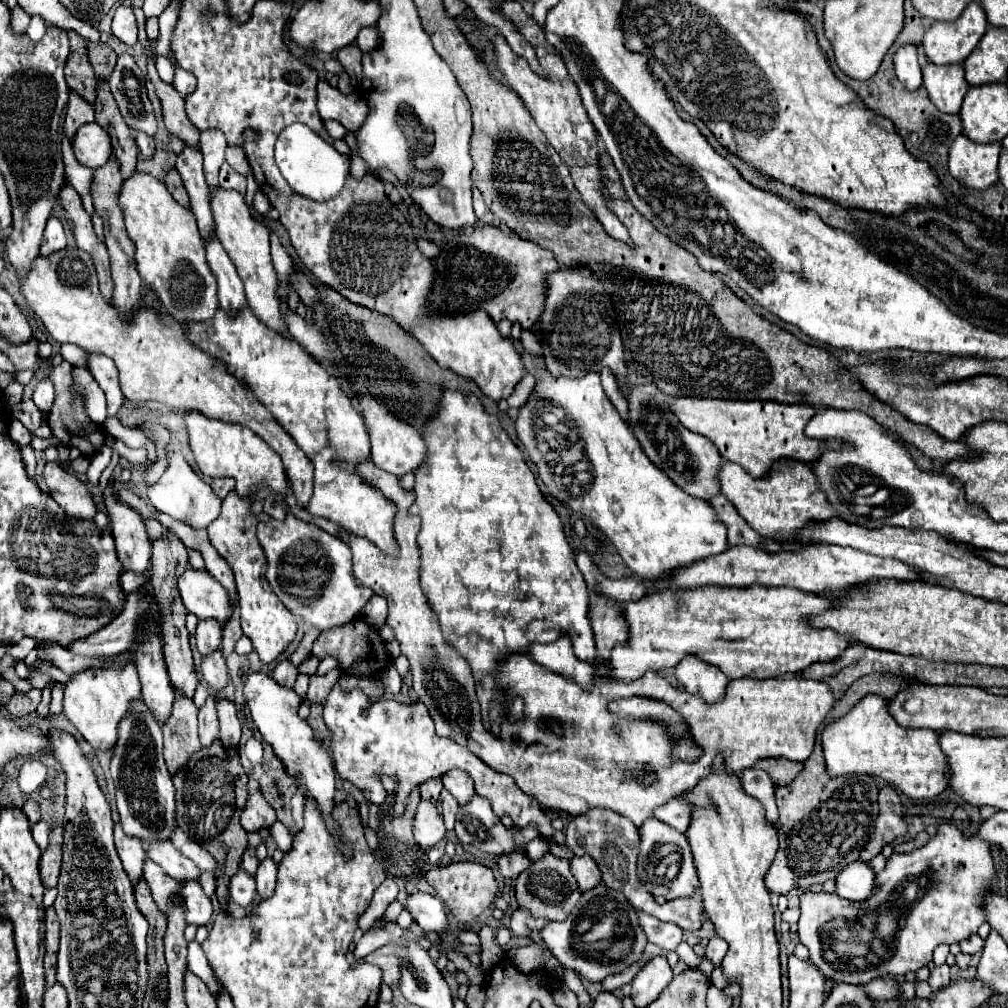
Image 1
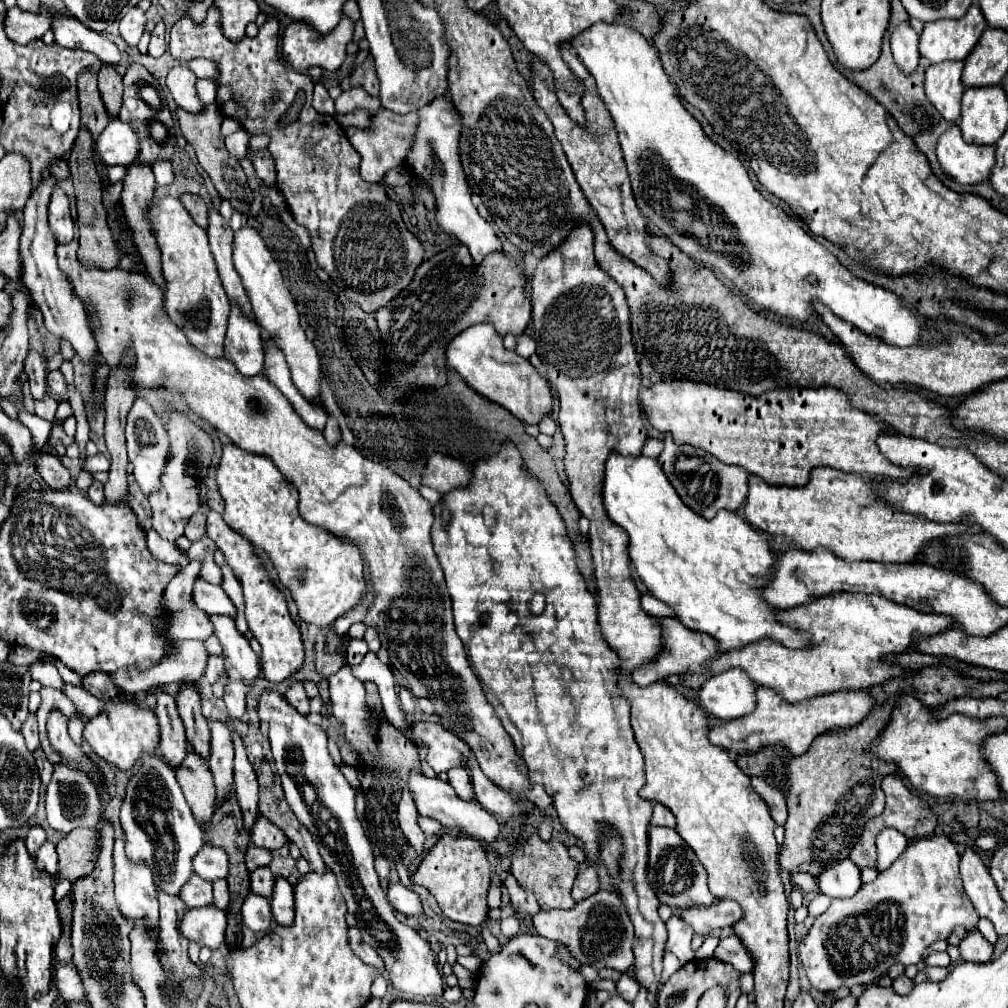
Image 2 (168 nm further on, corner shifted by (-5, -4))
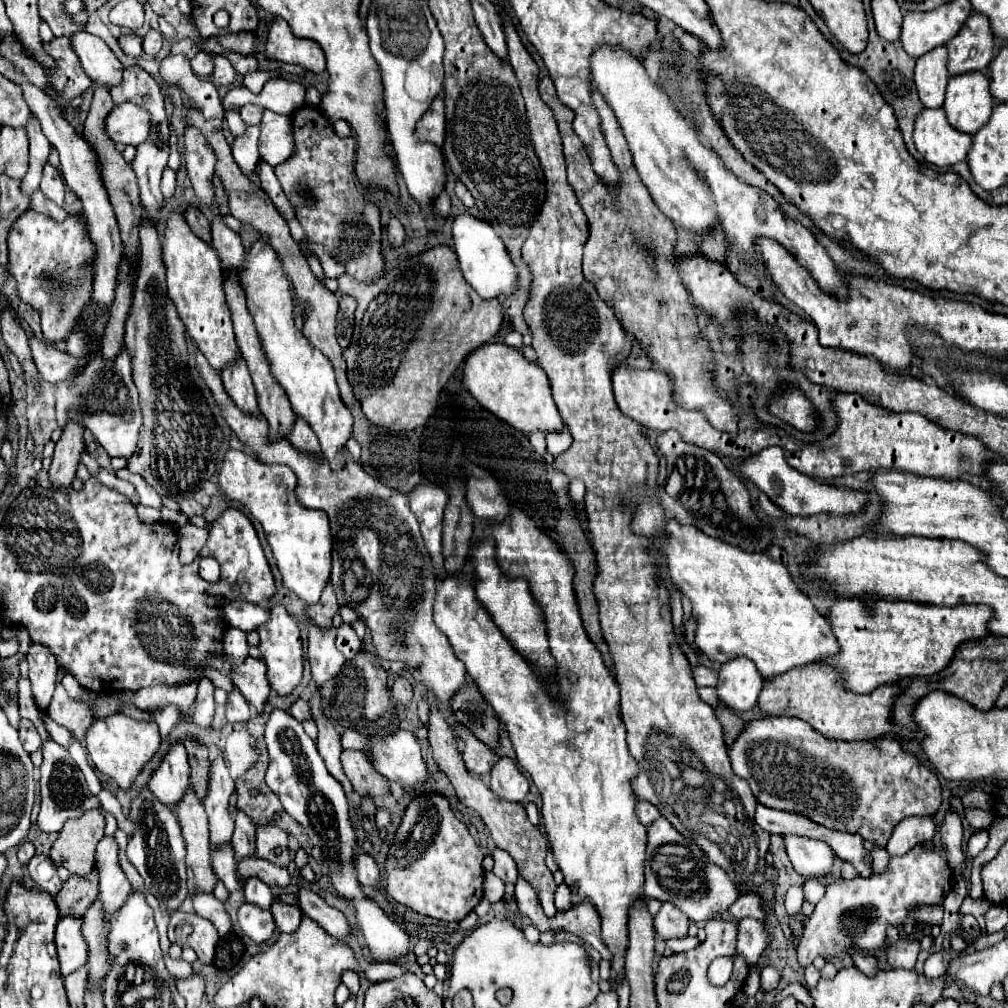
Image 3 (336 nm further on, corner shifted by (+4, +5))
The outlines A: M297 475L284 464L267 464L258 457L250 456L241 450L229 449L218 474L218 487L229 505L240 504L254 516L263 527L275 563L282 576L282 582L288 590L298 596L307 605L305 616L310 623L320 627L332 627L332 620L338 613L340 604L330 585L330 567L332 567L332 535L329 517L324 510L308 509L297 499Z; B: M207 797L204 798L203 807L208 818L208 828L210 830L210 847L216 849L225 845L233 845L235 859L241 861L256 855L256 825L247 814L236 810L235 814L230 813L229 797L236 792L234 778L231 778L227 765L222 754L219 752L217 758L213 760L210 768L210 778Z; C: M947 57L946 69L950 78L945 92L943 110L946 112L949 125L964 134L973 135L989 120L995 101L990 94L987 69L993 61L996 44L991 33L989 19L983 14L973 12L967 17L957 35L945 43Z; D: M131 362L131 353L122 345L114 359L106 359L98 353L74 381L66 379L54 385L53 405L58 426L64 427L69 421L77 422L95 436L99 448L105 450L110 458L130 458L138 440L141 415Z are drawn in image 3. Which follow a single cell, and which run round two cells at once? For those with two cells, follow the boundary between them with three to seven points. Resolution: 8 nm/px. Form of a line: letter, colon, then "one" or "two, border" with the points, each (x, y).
A: two, border (329, 583), (324, 586), (317, 601), (307, 606)
B: two, border (235, 814), (233, 829), (231, 843)
C: two, border (984, 72), (981, 70), (966, 71), (950, 76)
D: one

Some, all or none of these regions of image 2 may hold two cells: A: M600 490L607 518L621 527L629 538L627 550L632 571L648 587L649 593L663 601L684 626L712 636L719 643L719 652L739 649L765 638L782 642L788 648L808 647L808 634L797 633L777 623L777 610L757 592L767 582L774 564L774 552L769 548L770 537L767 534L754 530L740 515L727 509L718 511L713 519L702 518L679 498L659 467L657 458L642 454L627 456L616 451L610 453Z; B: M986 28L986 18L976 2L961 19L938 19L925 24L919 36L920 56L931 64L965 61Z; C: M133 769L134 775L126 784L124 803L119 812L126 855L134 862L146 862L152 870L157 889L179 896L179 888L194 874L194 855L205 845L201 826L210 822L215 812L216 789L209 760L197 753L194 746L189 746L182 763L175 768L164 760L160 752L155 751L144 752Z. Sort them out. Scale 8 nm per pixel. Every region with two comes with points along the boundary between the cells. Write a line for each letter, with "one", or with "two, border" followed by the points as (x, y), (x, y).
A: one
B: one
C: two, border (175, 768), (174, 775), (187, 805), (201, 825)

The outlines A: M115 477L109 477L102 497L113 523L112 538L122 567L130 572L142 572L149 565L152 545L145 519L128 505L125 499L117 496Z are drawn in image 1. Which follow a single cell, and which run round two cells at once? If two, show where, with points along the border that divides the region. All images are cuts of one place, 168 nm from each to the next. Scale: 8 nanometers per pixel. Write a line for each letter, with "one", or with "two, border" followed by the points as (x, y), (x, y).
A: one

